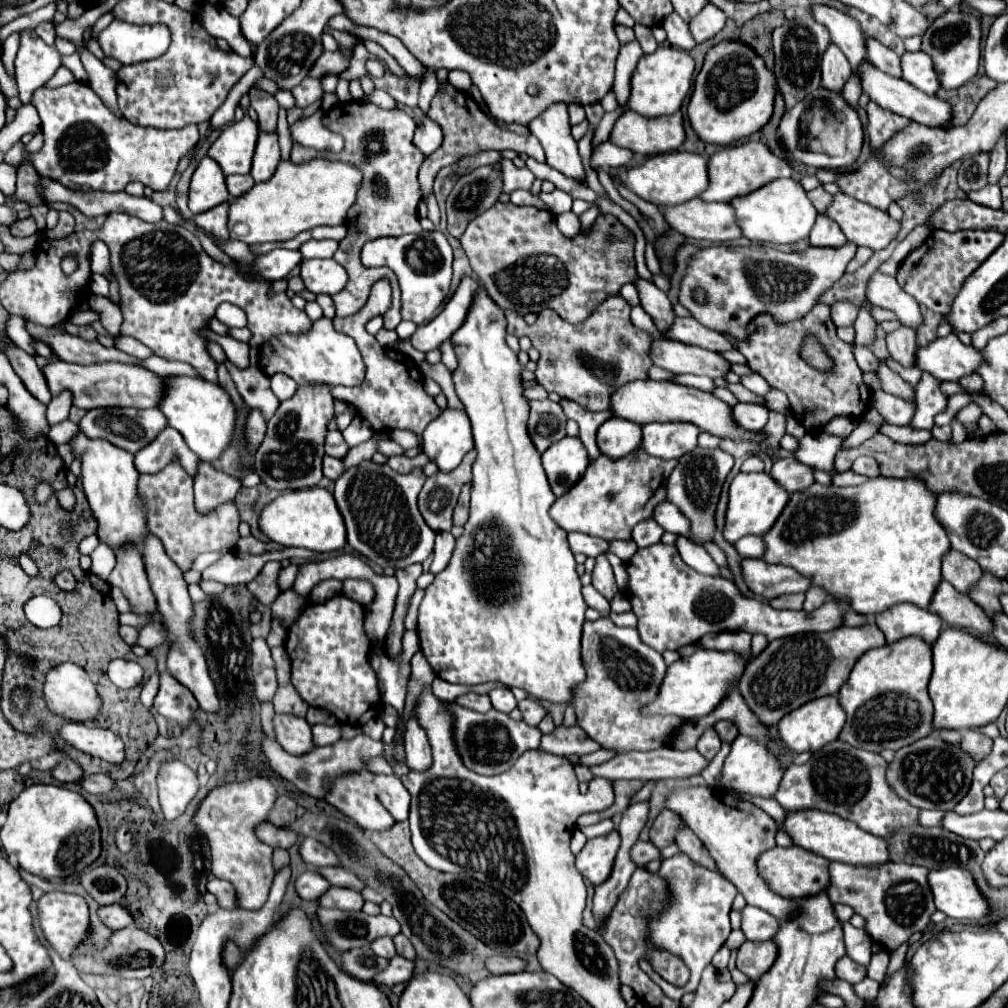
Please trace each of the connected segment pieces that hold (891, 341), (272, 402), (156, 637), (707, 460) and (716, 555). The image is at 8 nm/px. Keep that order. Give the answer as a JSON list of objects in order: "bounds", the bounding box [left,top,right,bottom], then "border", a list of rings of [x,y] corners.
[{"bounds":[886,325,918,367],"border":[[[900,325],[896,331],[886,335],[888,351],[900,365],[906,365],[906,367],[914,365],[914,355],[918,349],[914,337],[916,337],[916,331],[912,331],[910,327],[904,327],[904,325]]]},{"bounds":[224,359,280,419],"border":[[[228,359],[224,361],[228,373],[232,375],[232,381],[238,389],[238,393],[242,395],[244,403],[248,407],[256,407],[264,413],[266,419],[272,417],[272,413],[276,411],[276,407],[280,405],[280,401],[276,399],[276,395],[270,391],[270,381],[268,377],[260,371],[258,365],[248,365],[246,369],[238,369],[236,365],[232,365]]]},{"bounds":[134,623,164,651],"border":[[[150,623],[150,625],[146,625],[144,629],[140,629],[138,639],[136,639],[134,645],[140,645],[140,647],[144,647],[144,649],[150,651],[152,647],[158,647],[158,645],[162,645],[162,643],[164,643],[162,629],[158,627],[158,623]]]},{"bounds":[668,447,734,539],"border":[[[696,447],[688,455],[684,455],[668,481],[668,501],[674,503],[692,523],[692,533],[696,539],[712,539],[714,535],[714,511],[726,481],[734,465],[734,457],[724,453],[722,449],[702,449]]]},{"bounds":[700,541,726,567],"border":[[[700,541],[700,545],[712,555],[712,559],[714,559],[716,565],[726,567],[726,557],[724,557],[724,551],[722,551],[722,549],[718,549],[718,547],[716,547],[714,543],[710,543],[710,541]]]}]

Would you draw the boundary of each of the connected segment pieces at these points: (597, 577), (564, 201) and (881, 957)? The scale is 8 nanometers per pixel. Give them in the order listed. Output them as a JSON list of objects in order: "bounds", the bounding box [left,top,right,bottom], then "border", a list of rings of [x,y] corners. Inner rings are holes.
[{"bounds":[592,554,618,601],"border":[[[604,554],[596,558],[594,571],[592,571],[592,585],[594,585],[594,589],[596,589],[600,595],[604,595],[608,601],[612,601],[612,597],[618,593],[612,567],[607,558],[604,557]]]},{"bounds":[540,189,572,217],"border":[[[556,189],[552,193],[542,193],[540,201],[546,205],[546,209],[554,217],[558,217],[560,213],[566,213],[566,211],[572,209],[572,197],[566,191],[560,191],[560,189]]]},{"bounds":[868,951,890,983],"border":[[[886,951],[874,953],[872,961],[868,965],[868,977],[878,981],[878,983],[882,983],[884,977],[886,977],[886,971],[888,971],[888,959],[890,959],[890,955]]]}]

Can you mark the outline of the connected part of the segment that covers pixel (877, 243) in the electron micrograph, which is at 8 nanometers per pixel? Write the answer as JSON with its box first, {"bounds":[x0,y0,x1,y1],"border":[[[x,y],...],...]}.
{"bounds":[824,193,900,251],"border":[[[836,193],[830,207],[824,211],[832,221],[836,221],[854,245],[868,247],[872,251],[884,249],[900,229],[900,223],[894,221],[886,211],[860,203],[844,193]]]}

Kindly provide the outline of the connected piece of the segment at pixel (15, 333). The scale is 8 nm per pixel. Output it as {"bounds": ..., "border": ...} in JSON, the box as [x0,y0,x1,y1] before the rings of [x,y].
{"bounds":[6,314,38,357],"border":[[[11,314],[6,321],[6,334],[28,354],[34,357],[38,356],[33,347],[34,338],[26,331],[23,318]]]}

